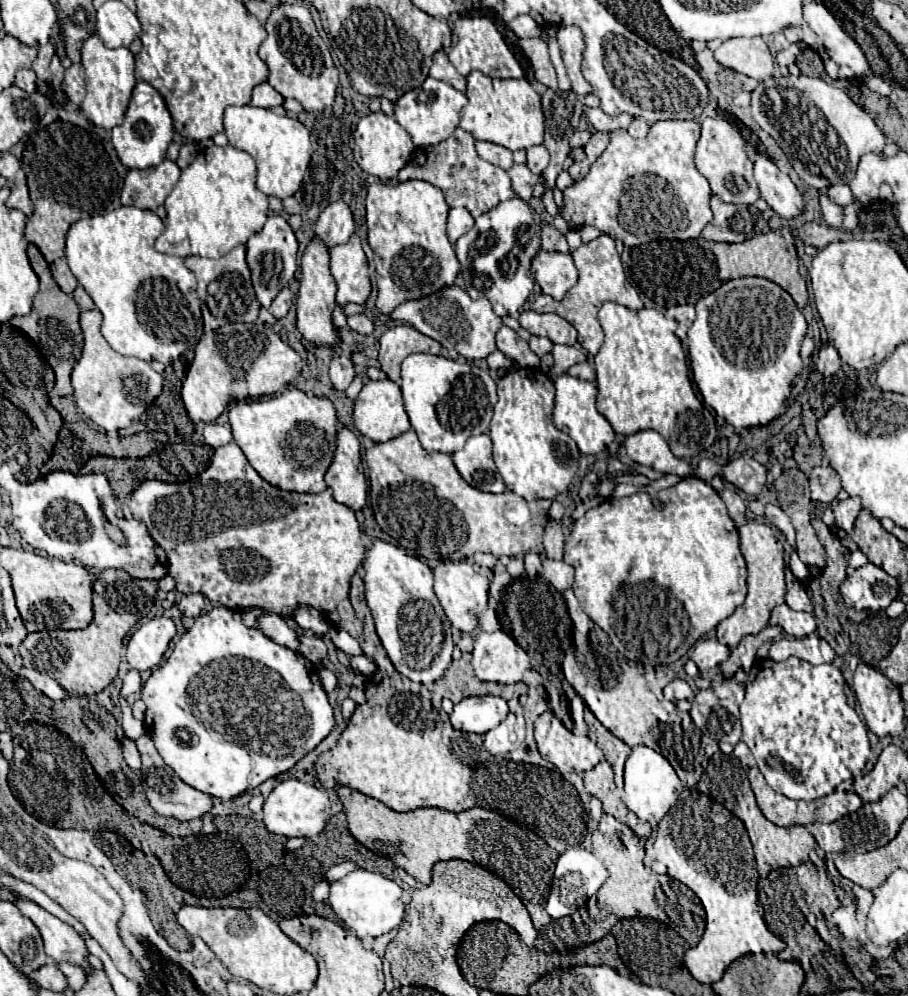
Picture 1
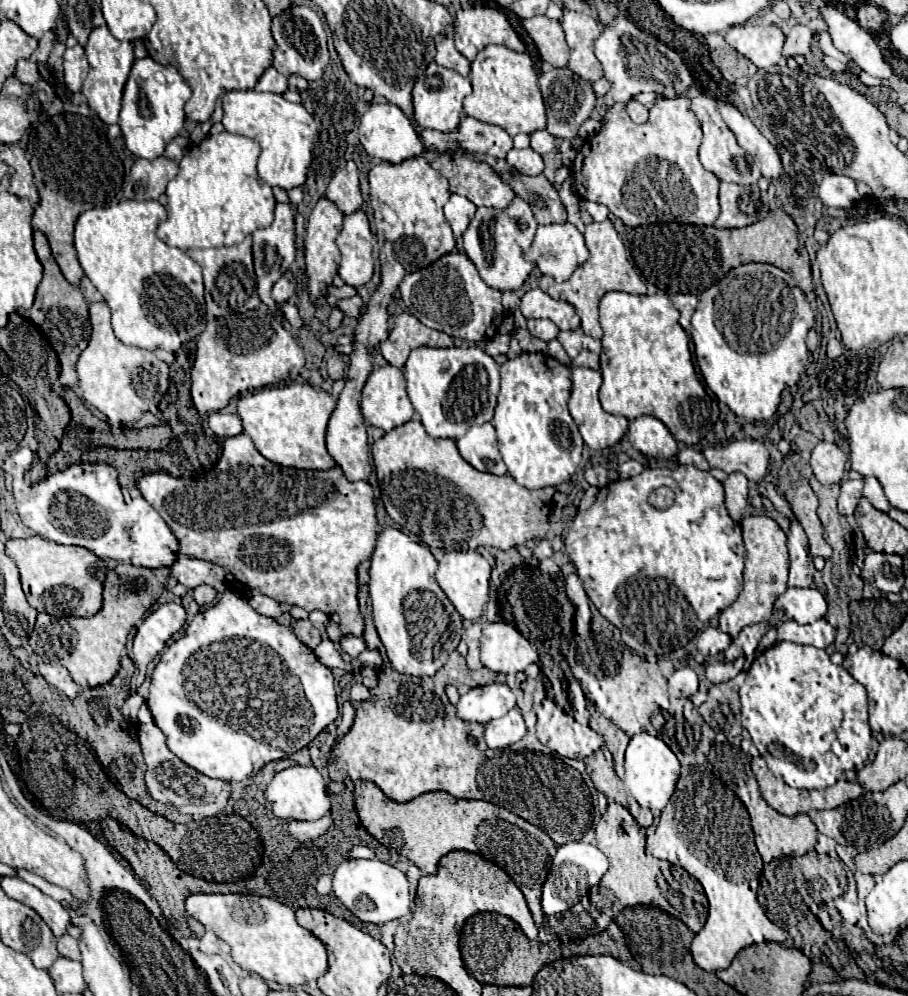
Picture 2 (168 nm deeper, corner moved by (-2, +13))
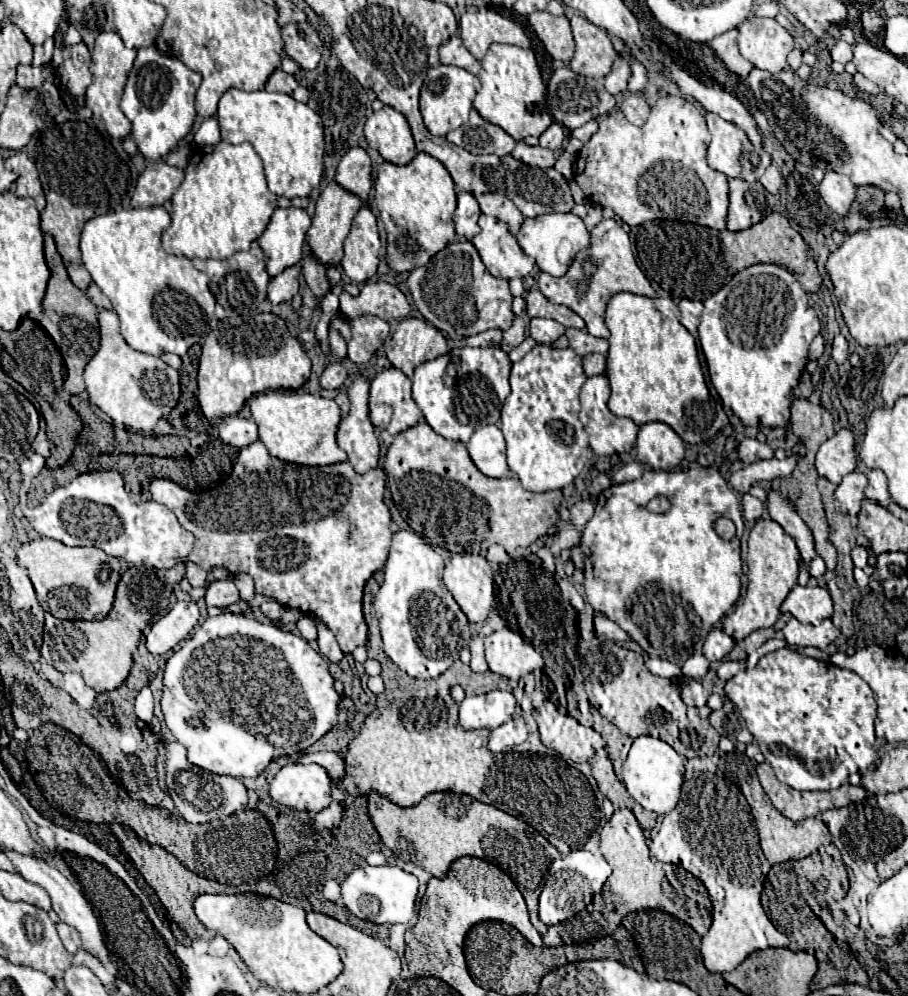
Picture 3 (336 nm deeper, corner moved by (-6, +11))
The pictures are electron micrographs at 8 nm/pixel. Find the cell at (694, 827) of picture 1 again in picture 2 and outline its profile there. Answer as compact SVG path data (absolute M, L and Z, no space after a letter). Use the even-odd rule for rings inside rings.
M706 769L690 775L680 775L680 781L670 803L658 814L659 817L654 817L654 823L645 829L646 851L658 859L666 859L661 860L659 866L667 883L675 891L680 890L680 884L671 873L671 864L680 865L690 875L694 875L702 883L710 903L708 921L692 941L692 957L698 967L702 967L704 971L720 971L730 967L734 955L752 943L758 941L784 943L790 937L788 931L776 927L768 919L764 908L758 903L757 891L762 873L762 857L754 845L754 833L750 827L748 811L732 789L728 789L718 777L714 777Z

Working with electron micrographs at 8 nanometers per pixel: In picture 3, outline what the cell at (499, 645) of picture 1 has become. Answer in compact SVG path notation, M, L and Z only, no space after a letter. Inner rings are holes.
M510 629L494 631L486 637L486 661L492 673L508 679L520 679L536 669L544 667L542 655L522 639L520 633Z

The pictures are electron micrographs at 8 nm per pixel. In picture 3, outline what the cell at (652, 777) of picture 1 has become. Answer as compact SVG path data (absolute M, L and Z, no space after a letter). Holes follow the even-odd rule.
M648 735L634 739L622 769L622 783L644 809L654 811L658 815L666 815L668 811L672 811L680 799L682 777L684 777L684 759L668 743Z

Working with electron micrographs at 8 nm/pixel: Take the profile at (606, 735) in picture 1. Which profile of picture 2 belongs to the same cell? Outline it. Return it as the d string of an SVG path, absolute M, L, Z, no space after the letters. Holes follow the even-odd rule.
M602 715L592 717L590 725L592 725L592 729L596 729L596 733L600 733L604 737L606 747L610 749L610 753L614 757L614 769L616 769L618 777L622 777L624 775L624 751L626 751L630 737Z

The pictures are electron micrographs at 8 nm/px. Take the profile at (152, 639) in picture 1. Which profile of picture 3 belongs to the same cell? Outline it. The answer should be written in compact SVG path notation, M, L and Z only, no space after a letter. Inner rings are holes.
M178 601L164 617L160 617L146 635L146 649L152 655L164 655L174 649L200 619L200 611L194 601Z

